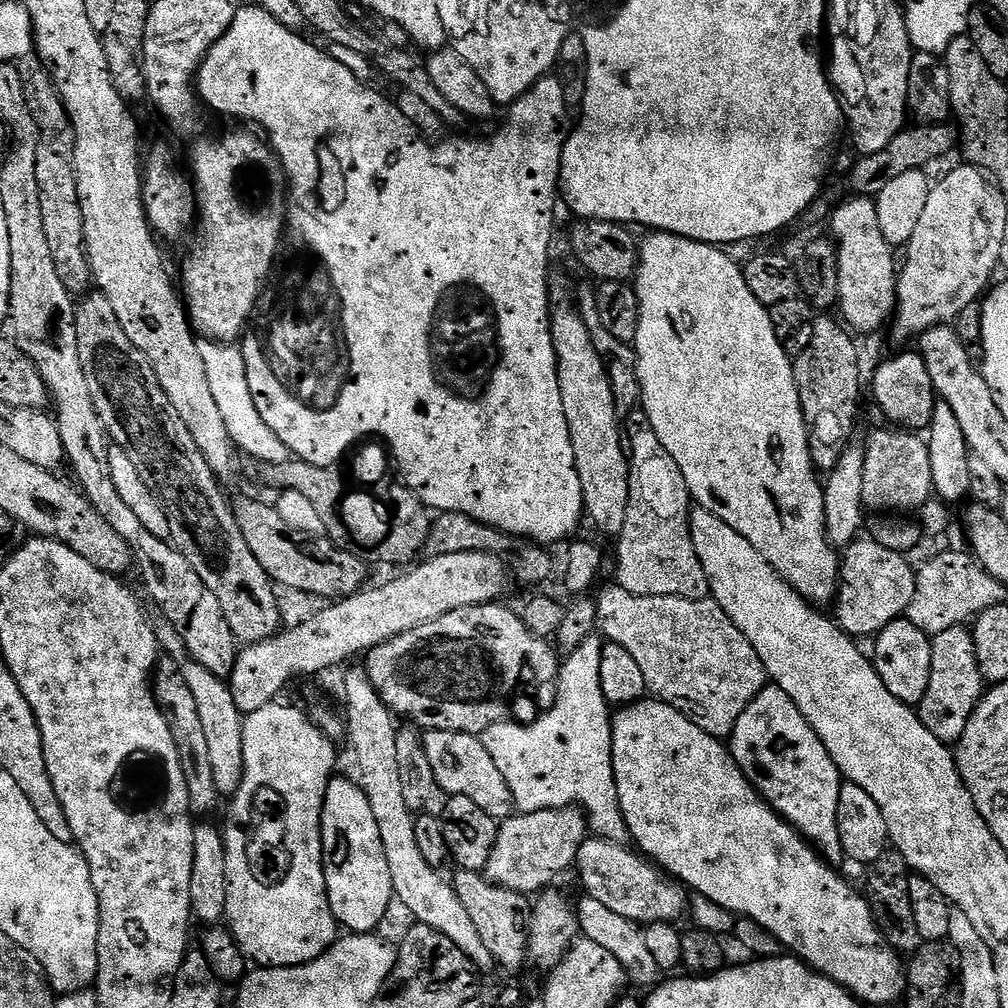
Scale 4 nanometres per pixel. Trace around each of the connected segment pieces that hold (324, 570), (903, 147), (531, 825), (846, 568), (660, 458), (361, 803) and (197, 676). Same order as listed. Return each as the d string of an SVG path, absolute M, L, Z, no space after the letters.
M260 500L235 501L234 511L242 538L246 538L246 546L250 546L250 554L258 558L258 566L266 570L273 585L281 589L293 588L308 596L332 596L328 598L353 596L365 587L364 579L370 571L365 561L342 550L325 535L311 536L302 534L302 530L294 530L294 526L288 525L271 503L263 504Z
M951 123L946 124L916 124L905 127L886 146L886 150L878 150L878 154L860 156L857 164L852 168L852 188L857 197L874 198L882 190L882 186L887 186L889 182L894 182L894 178L906 174L910 170L924 170L935 160L940 160L943 156L948 156L952 152L952 147L958 144L958 132Z
M572 806L513 814L496 829L496 844L490 850L488 865L482 869L483 875L491 884L539 894L575 865L576 854L589 832L585 813Z
M857 538L843 549L840 587L834 601L834 619L843 632L853 638L872 638L907 613L916 589L916 572L908 560L905 553L886 550L871 538Z
M637 406L626 417L626 448L630 453L628 461L628 485L630 498L626 502L626 522L622 526L616 544L616 576L615 583L620 584L630 594L639 596L681 596L687 600L703 600L709 595L706 570L702 570L702 562L698 562L698 554L694 554L694 542L690 538L690 522L688 514L694 501L688 494L686 478L682 478L682 470L678 470L678 462L666 454L666 446L658 442L658 434L654 434L654 426L650 426L650 418L643 407Z
M355 779L329 780L320 815L320 837L329 906L337 925L349 928L347 931L352 934L375 933L388 907L394 904L394 893L374 810L370 810L370 802Z
M160 618L154 624L156 641L161 649L171 659L175 660L180 668L182 678L186 678L186 686L190 686L190 694L194 694L194 702L198 705L198 715L202 721L202 731L206 737L208 752L210 753L210 766L214 769L214 786L221 797L231 797L238 790L240 779L244 773L242 762L242 730L244 729L244 716L234 706L234 698L230 694L227 683L221 677L210 674L197 660L188 655L182 638L170 621Z

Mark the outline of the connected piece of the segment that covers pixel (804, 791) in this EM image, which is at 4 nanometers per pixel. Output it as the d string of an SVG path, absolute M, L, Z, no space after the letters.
M773 683L765 686L754 702L742 710L742 718L738 718L731 736L727 737L726 747L748 781L782 820L787 820L829 864L845 863L842 838L838 834L840 771L822 738L818 738L786 690Z

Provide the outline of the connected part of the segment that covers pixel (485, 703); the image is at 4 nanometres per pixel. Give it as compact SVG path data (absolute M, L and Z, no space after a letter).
M493 602L490 604L475 604L474 606L459 608L450 614L442 614L442 618L434 618L422 626L414 626L412 630L406 630L402 634L398 634L386 642L382 642L368 651L363 657L364 661L362 660L362 667L366 675L369 676L374 690L381 696L382 702L385 703L389 711L397 717L405 716L405 718L408 719L405 721L411 722L420 730L427 730L430 732L434 730L446 730L447 732L461 732L462 734L470 734L471 736L480 736L492 724L499 724L509 719L508 706L510 700L518 697L520 694L536 696L544 688L548 687L544 692L545 701L550 702L554 700L555 689L551 686L559 677L560 665L560 658L555 647L547 639L530 635L526 630L526 626L520 620L519 611L513 610L513 612L511 612L510 609L503 608L502 605L503 603Z

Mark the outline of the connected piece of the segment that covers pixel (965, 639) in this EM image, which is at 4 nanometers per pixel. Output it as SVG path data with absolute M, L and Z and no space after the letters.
M967 627L942 630L942 634L931 637L931 644L930 680L925 696L919 702L918 715L922 726L926 726L934 738L952 746L962 738L962 730L966 730L970 714L974 714L980 697L986 691L986 681L978 670L972 633Z

